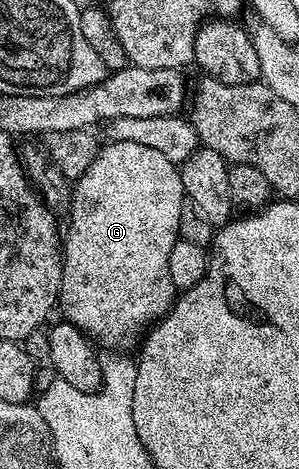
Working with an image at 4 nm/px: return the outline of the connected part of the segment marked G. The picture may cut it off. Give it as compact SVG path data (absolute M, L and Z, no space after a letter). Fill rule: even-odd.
M108 142L97 151L94 162L90 162L90 166L86 170L86 174L81 176L79 180L75 181L74 187L70 192L70 209L72 208L72 213L68 216L68 233L65 231L62 236L62 267L60 269L60 295L58 297L58 308L59 311L64 311L63 319L69 324L73 324L76 328L80 329L85 336L91 338L101 349L112 348L108 350L128 350L124 348L135 349L137 345L143 341L147 331L152 327L156 321L160 320L165 314L170 311L173 306L174 301L177 299L178 290L174 286L174 282L170 282L170 250L177 242L180 234L180 215L182 210L186 207L186 197L184 194L184 187L182 186L182 178L180 177L179 167L174 163L170 162L170 158L165 158L163 154L158 154L158 150L150 150L150 146L138 146L138 142Z

